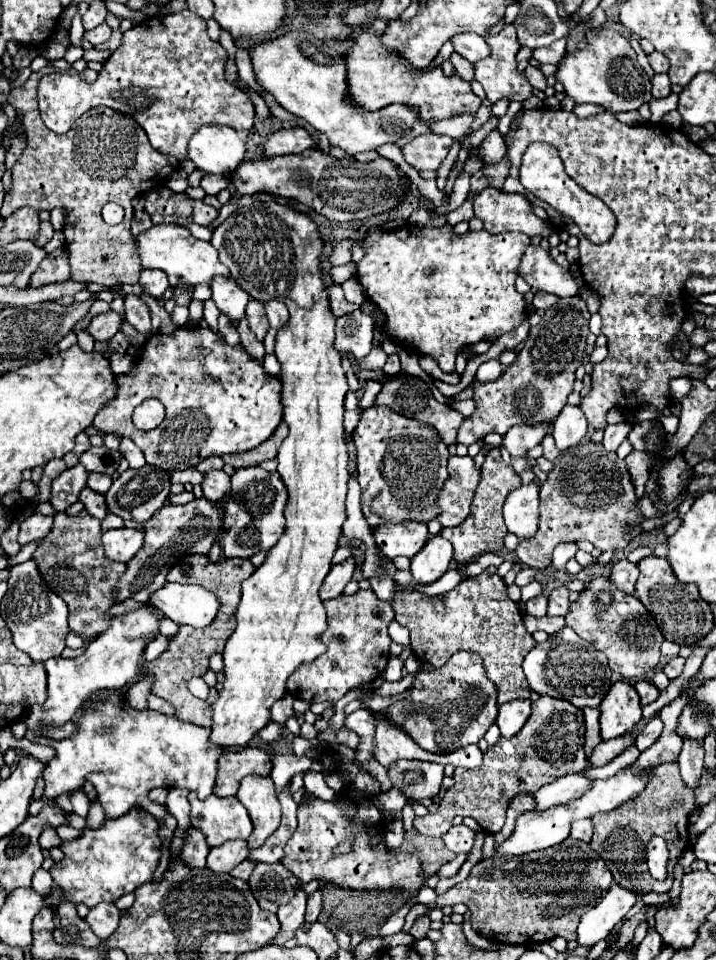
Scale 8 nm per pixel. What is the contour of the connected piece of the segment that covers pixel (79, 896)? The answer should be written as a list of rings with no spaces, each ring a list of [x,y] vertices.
[[[133,809],[127,815],[123,815],[121,819],[109,819],[105,821],[105,825],[97,831],[91,831],[85,827],[83,835],[75,841],[65,841],[61,845],[61,851],[65,853],[65,857],[57,863],[53,863],[53,867],[49,869],[51,877],[53,877],[53,889],[61,891],[61,899],[59,903],[73,903],[73,905],[87,905],[87,907],[95,907],[103,901],[113,903],[117,901],[121,895],[135,891],[137,887],[141,887],[143,883],[151,881],[151,875],[159,863],[159,835],[157,835],[159,823],[155,817],[151,817],[151,813],[147,813],[145,809]]]

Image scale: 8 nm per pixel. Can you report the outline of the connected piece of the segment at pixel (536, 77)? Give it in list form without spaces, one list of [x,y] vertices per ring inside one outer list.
[[[527,65],[527,67],[525,67],[525,75],[527,75],[527,81],[531,83],[531,87],[535,87],[535,89],[539,89],[539,91],[545,91],[545,87],[547,87],[545,75],[543,75],[537,67]]]

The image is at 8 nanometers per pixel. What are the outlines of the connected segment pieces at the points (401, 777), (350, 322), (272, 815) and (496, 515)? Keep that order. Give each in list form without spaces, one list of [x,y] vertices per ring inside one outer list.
[[[395,761],[389,769],[393,787],[401,789],[411,801],[431,799],[443,781],[443,765],[427,761]]]
[[[353,311],[345,317],[339,317],[335,323],[335,351],[347,353],[353,351],[357,359],[365,357],[371,351],[373,341],[373,317],[361,311]]]
[[[249,775],[241,781],[237,799],[247,807],[251,821],[255,825],[253,835],[247,839],[249,847],[261,847],[265,839],[275,833],[281,821],[281,805],[275,793],[275,783],[271,777]]]
[[[491,449],[483,467],[483,479],[475,491],[475,497],[473,497],[473,505],[471,505],[471,513],[469,517],[457,527],[457,529],[443,529],[441,531],[441,537],[449,539],[449,543],[453,545],[455,549],[455,559],[465,563],[481,553],[489,553],[489,551],[499,551],[505,547],[505,535],[507,535],[507,527],[503,523],[503,515],[501,515],[501,509],[503,509],[503,503],[507,499],[507,495],[515,489],[521,487],[521,481],[519,481],[519,475],[513,471],[513,467],[503,459],[501,451],[499,449]]]

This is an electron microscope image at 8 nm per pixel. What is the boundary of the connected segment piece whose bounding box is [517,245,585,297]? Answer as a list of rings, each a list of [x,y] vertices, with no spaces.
[[[533,245],[525,249],[517,267],[517,275],[523,277],[529,283],[529,287],[553,293],[557,297],[577,295],[577,291],[585,285],[581,277],[573,277],[567,269],[559,267],[549,257],[549,251]]]

